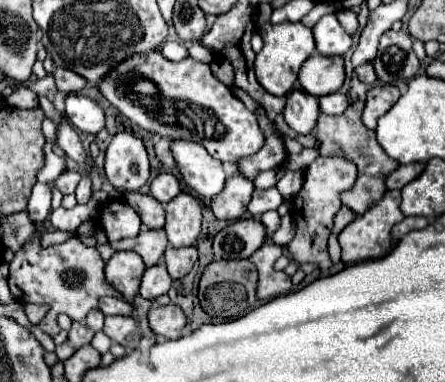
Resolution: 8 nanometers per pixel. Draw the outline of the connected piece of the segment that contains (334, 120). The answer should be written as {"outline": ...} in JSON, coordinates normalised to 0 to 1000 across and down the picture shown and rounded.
{"outline":[[[796,264],[778,296],[760,301],[760,306],[742,306],[742,301],[728,301],[719,296],[715,306],[715,322],[710,332],[701,338],[701,359],[715,369],[715,385],[719,385],[719,406],[724,411],[787,411],[791,427],[800,432],[804,442],[804,463],[800,463],[800,479],[791,484],[791,495],[773,500],[764,516],[769,516],[769,531],[778,542],[787,542],[791,552],[800,552],[804,563],[822,558],[845,526],[854,526],[854,516],[863,510],[867,490],[863,490],[863,474],[872,463],[876,448],[885,448],[894,437],[890,421],[881,421],[863,390],[849,380],[845,369],[845,348],[822,338],[822,327],[813,322],[813,291],[818,291],[818,264]]]}

